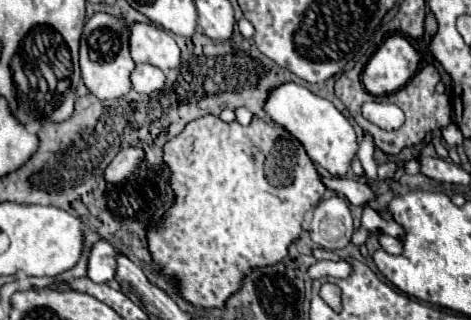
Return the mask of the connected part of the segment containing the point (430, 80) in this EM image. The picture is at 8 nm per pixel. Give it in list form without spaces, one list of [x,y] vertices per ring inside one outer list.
[[[429,63],[425,65],[423,69],[419,69],[413,79],[405,85],[405,89],[399,89],[397,93],[391,93],[389,101],[399,105],[405,113],[405,123],[403,127],[399,127],[397,131],[393,133],[369,133],[373,137],[373,143],[385,151],[385,153],[391,153],[391,155],[397,155],[403,147],[411,147],[411,145],[417,145],[425,139],[425,135],[433,129],[443,129],[451,123],[451,115],[453,115],[453,109],[451,109],[451,99],[447,95],[441,95],[435,91],[435,85],[441,81],[439,77],[439,71]]]

